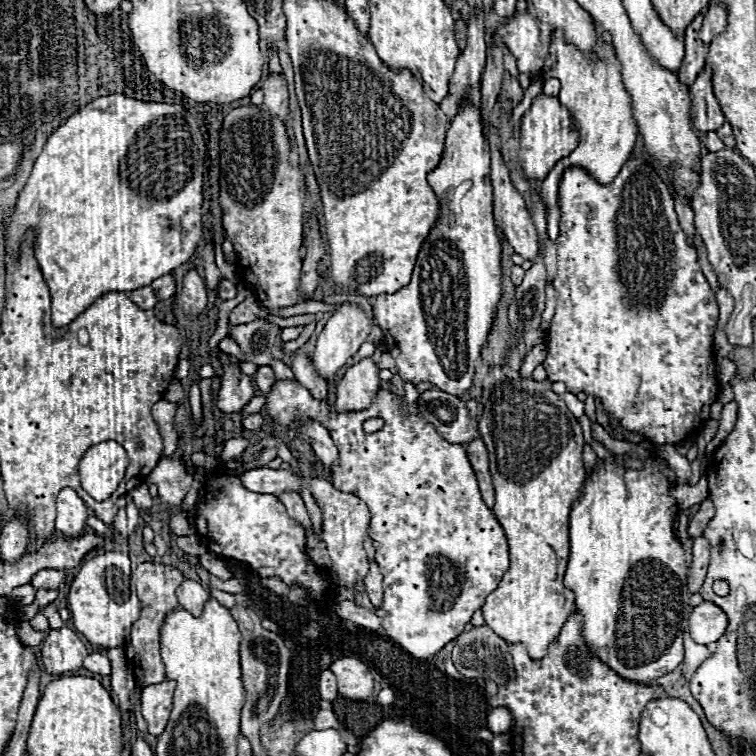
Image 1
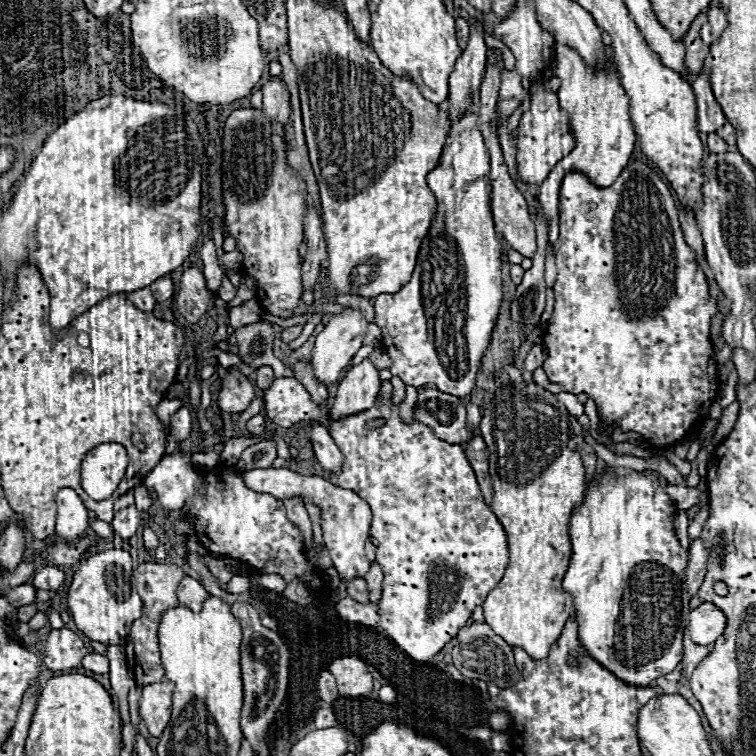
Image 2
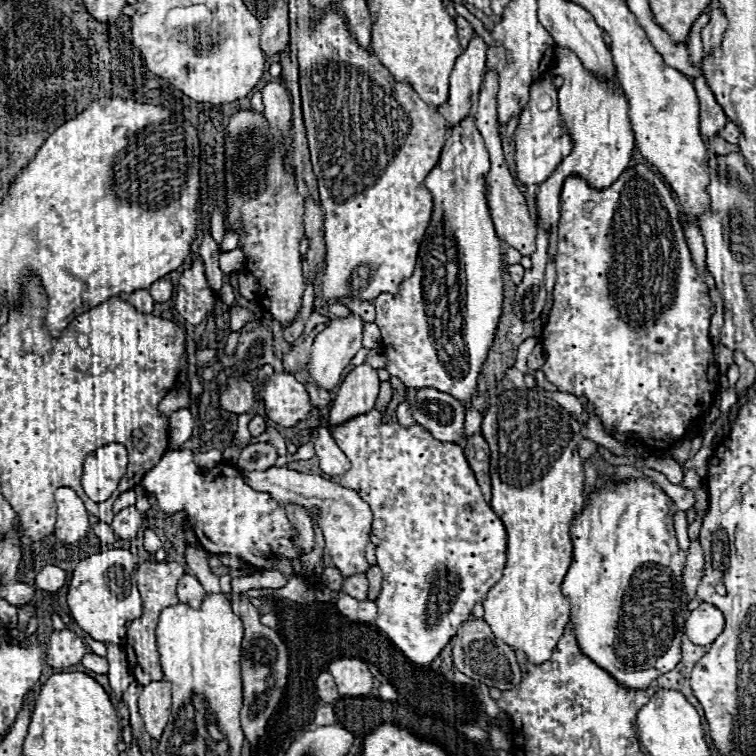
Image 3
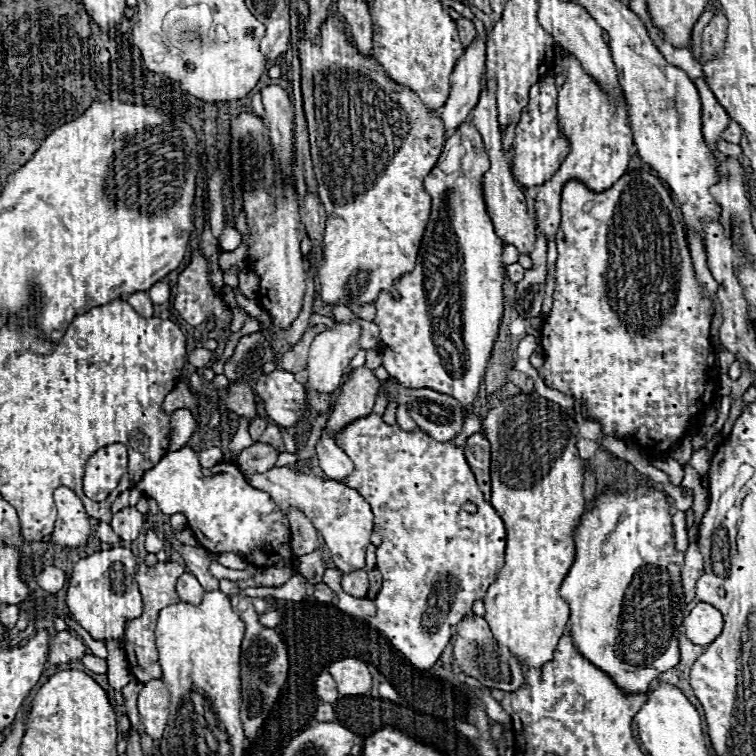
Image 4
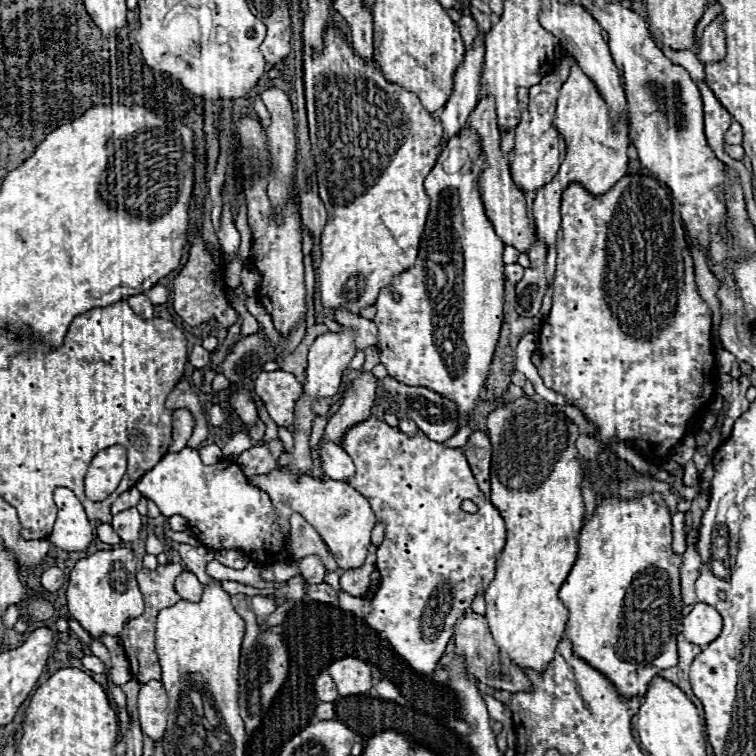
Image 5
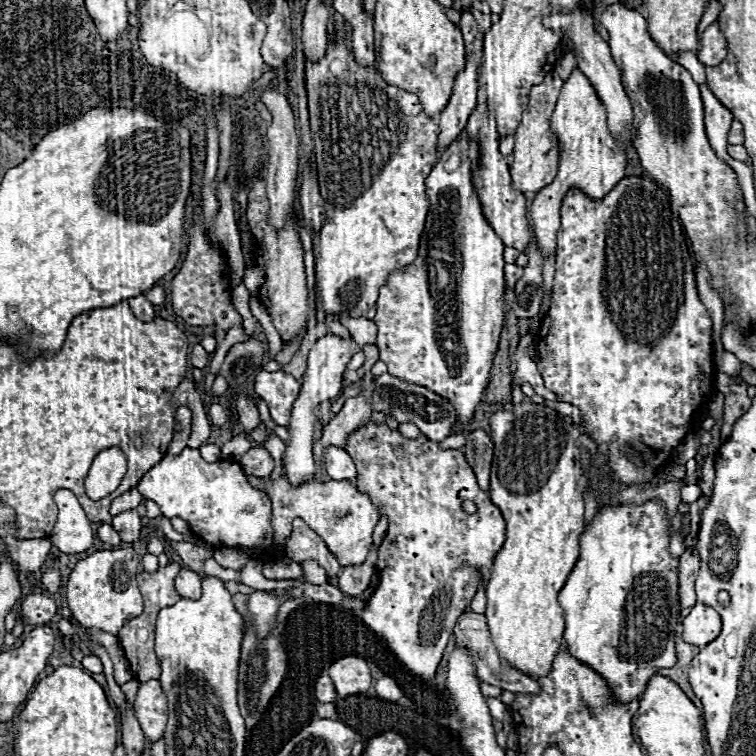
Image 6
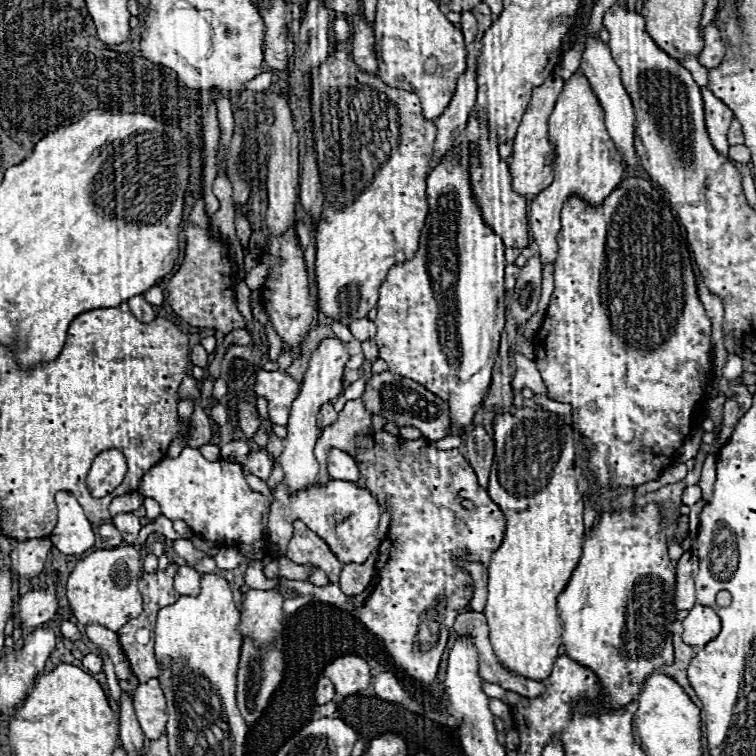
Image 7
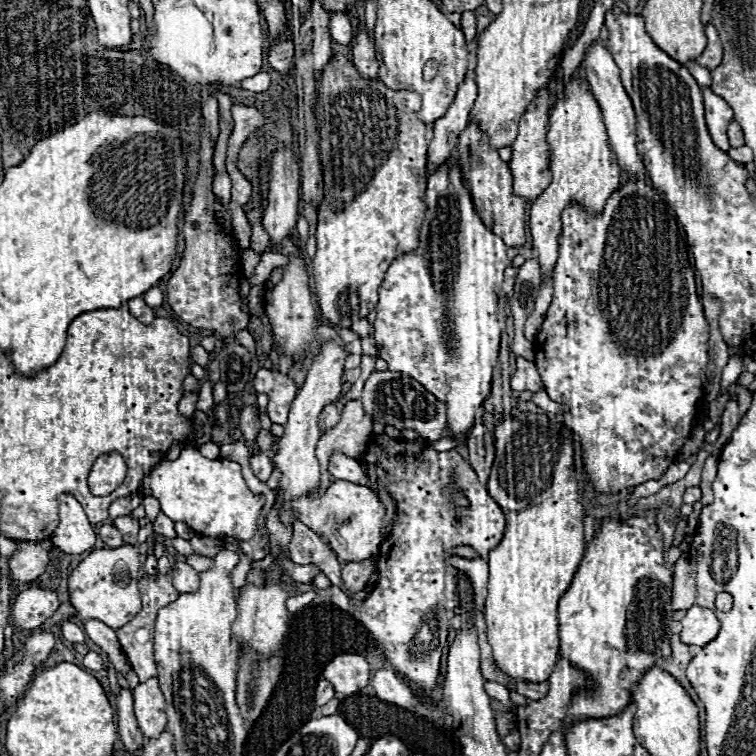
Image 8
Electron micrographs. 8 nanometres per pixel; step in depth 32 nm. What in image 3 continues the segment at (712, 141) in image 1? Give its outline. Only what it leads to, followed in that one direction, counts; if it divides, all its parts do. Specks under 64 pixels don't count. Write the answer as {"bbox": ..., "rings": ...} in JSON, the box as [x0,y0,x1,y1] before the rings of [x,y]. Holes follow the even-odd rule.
{"bbox":[710,136,740,154],"rings":[[[716,136],[716,138],[712,138],[710,140],[710,150],[712,152],[716,152],[716,154],[728,154],[728,152],[740,152],[740,148],[736,146],[736,144],[728,144],[724,138],[720,138],[720,136]]]}

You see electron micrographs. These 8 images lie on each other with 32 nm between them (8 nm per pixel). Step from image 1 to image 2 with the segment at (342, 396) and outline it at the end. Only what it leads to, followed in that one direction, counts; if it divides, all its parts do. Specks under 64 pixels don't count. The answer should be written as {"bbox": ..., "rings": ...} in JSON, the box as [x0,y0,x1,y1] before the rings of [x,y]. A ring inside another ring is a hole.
{"bbox":[330,360,380,420],"rings":[[[364,360],[358,366],[352,366],[352,370],[346,372],[344,380],[338,386],[336,400],[330,410],[332,420],[366,412],[368,408],[374,406],[378,390],[380,390],[378,368],[374,368],[368,360]]]}

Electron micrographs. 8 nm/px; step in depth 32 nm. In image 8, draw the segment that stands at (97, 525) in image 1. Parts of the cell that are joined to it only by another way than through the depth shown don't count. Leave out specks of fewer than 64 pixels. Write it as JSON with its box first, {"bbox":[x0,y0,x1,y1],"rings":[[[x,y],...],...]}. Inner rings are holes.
{"bbox":[100,524,124,548],"rings":[[[104,524],[104,526],[100,528],[100,538],[102,538],[102,542],[108,544],[110,548],[118,548],[118,546],[124,544],[124,542],[122,542],[122,534],[118,532],[118,528],[116,528],[116,526],[110,526],[110,524]]]}

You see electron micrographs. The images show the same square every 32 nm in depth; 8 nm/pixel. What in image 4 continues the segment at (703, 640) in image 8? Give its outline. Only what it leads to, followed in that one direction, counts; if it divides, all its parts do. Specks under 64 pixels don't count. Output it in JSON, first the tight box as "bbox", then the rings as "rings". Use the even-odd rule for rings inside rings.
{"bbox":[684,602,722,646],"rings":[[[700,602],[686,618],[684,618],[684,636],[698,646],[708,646],[722,632],[722,614],[710,604]]]}

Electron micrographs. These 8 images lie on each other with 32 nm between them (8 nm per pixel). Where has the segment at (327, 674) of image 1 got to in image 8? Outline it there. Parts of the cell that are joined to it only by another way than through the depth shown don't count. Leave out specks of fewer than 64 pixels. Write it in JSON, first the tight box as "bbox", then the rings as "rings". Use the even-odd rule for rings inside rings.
{"bbox":[314,680,334,706],"rings":[[[320,680],[318,682],[318,686],[316,686],[316,696],[314,696],[314,700],[316,700],[316,706],[324,706],[330,698],[334,698],[334,688],[332,688],[332,684],[328,682],[328,680]]]}

